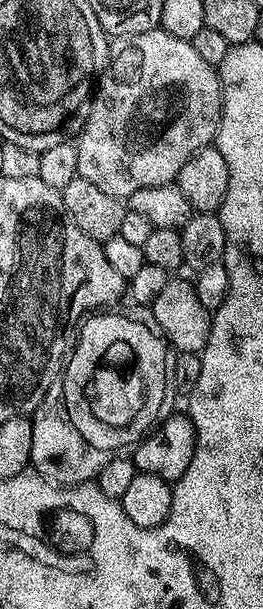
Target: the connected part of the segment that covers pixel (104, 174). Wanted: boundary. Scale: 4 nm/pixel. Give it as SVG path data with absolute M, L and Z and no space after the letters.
M158 27L132 36L124 44L127 45L115 57L110 57L111 65L104 70L103 77L102 72L98 77L91 109L90 104L86 109L87 121L79 132L79 140L74 141L78 175L105 190L105 194L120 198L145 186L172 183L181 166L214 141L223 113L223 84L216 65L203 61L189 40L173 38L173 34Z

